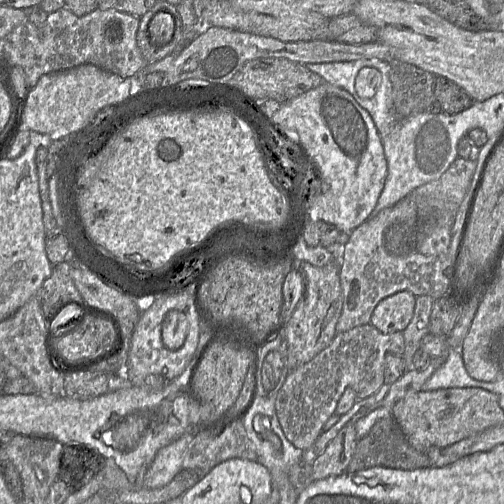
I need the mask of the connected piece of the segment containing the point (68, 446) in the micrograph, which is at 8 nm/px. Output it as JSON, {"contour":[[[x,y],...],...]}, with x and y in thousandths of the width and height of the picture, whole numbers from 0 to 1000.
{"contour":[[[129,879],[119,911],[117,948],[143,976],[171,962],[206,925],[208,907],[188,891],[163,879]]]}

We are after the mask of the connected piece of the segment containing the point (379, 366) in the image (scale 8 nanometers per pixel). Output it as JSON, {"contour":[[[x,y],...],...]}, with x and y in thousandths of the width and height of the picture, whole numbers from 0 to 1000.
{"contour":[[[736,643],[704,649],[667,663],[659,681],[613,718],[577,734],[546,788],[546,813],[567,869],[591,891],[609,893],[637,861],[637,851],[657,823],[688,768],[696,768],[708,792],[744,780],[762,762],[762,730],[768,704],[800,708],[804,677],[800,659],[762,663]]]}

